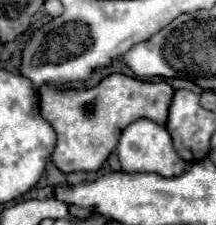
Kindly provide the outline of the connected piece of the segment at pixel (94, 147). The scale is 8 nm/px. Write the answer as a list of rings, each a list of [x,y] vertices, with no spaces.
[[[111,74],[95,88],[87,90],[57,90],[43,86],[39,90],[41,116],[57,134],[57,144],[51,156],[55,166],[65,174],[79,170],[97,172],[115,150],[125,126],[139,118],[149,118],[165,126],[173,94],[175,90],[167,82],[145,82],[123,74]]]

